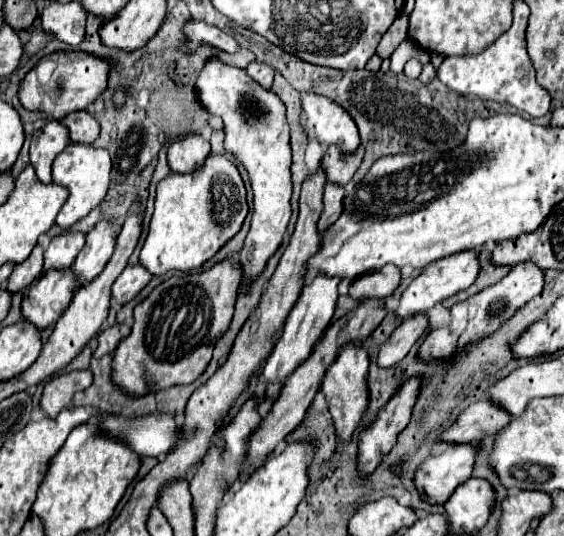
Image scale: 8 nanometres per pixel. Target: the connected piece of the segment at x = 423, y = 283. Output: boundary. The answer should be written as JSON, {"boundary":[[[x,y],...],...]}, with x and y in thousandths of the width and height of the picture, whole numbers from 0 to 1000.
{"boundary":[[[817,468],[817,472],[807,472],[800,479],[789,479],[789,483],[775,483],[771,491],[757,494],[750,502],[750,509],[732,521],[732,528],[715,543],[715,554],[707,562],[707,573],[704,573],[704,588],[711,595],[722,595],[722,588],[736,588],[736,584],[754,584],[761,580],[768,569],[789,562],[793,554],[803,554],[807,547],[814,543],[824,543],[832,539],[846,513],[853,506],[853,494],[849,494],[849,472],[846,468]]]}

